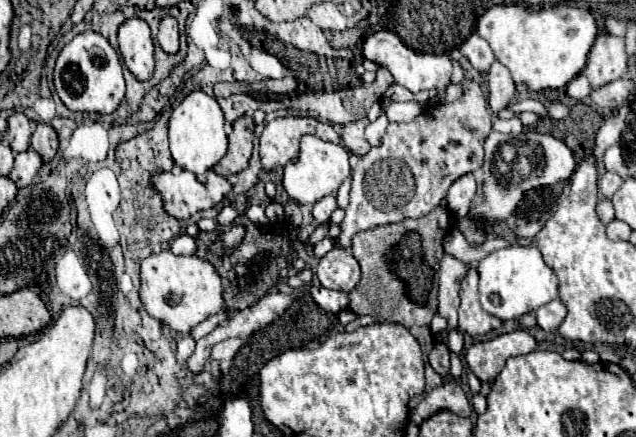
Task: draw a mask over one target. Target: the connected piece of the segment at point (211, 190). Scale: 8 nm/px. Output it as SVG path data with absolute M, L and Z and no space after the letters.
M181 171L161 173L153 177L153 185L165 201L165 211L175 219L189 219L197 211L219 205L233 189L231 183L215 171L207 173L207 183L199 183L193 173Z

